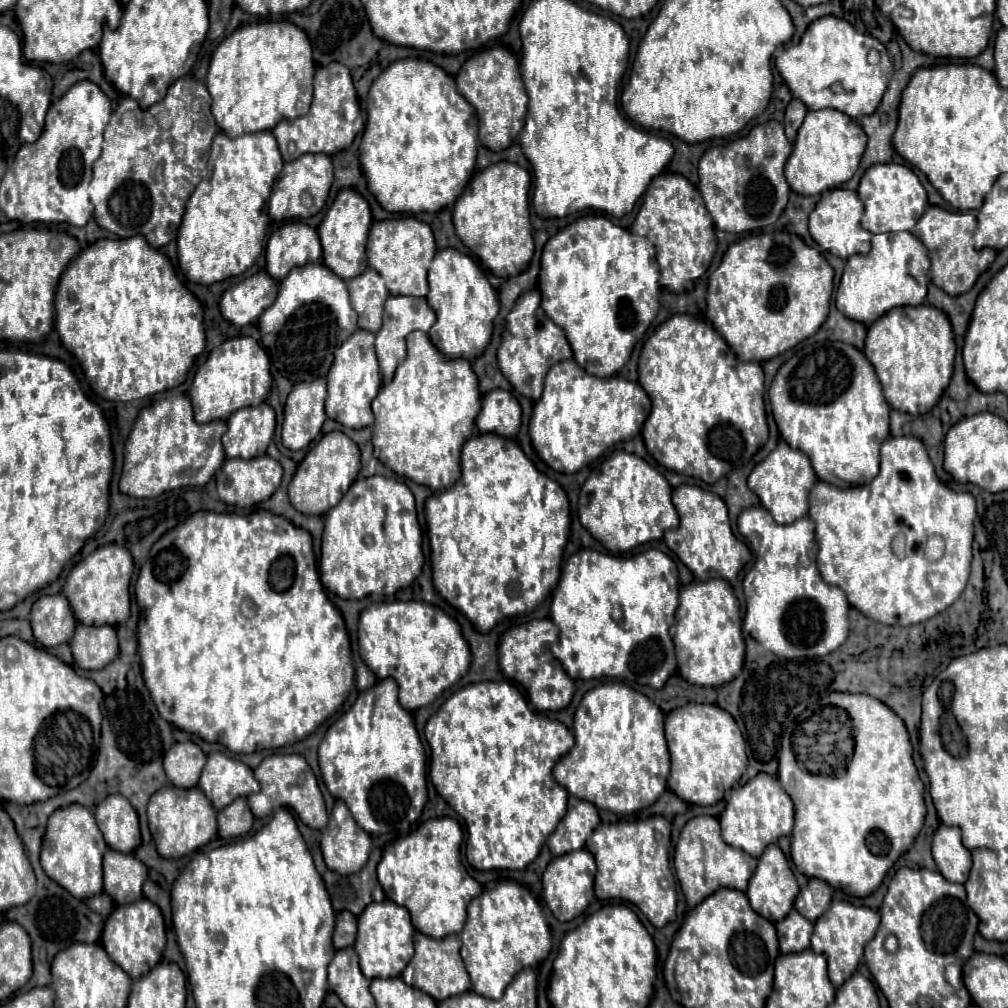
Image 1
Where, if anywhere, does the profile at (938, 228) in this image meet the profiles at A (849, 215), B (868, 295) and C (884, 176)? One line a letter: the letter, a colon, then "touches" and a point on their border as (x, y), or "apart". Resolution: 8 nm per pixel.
A: apart
B: touches (927, 253)
C: touches (920, 217)

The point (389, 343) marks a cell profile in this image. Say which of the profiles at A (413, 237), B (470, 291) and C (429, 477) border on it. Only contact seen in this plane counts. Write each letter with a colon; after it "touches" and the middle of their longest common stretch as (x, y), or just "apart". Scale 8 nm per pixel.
A: touches (409, 295)
B: touches (433, 311)
C: touches (406, 353)

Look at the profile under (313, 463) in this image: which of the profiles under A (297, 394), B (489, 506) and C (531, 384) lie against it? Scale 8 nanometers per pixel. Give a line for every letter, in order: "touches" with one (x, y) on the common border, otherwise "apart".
A: touches (314, 441)
B: apart
C: apart

